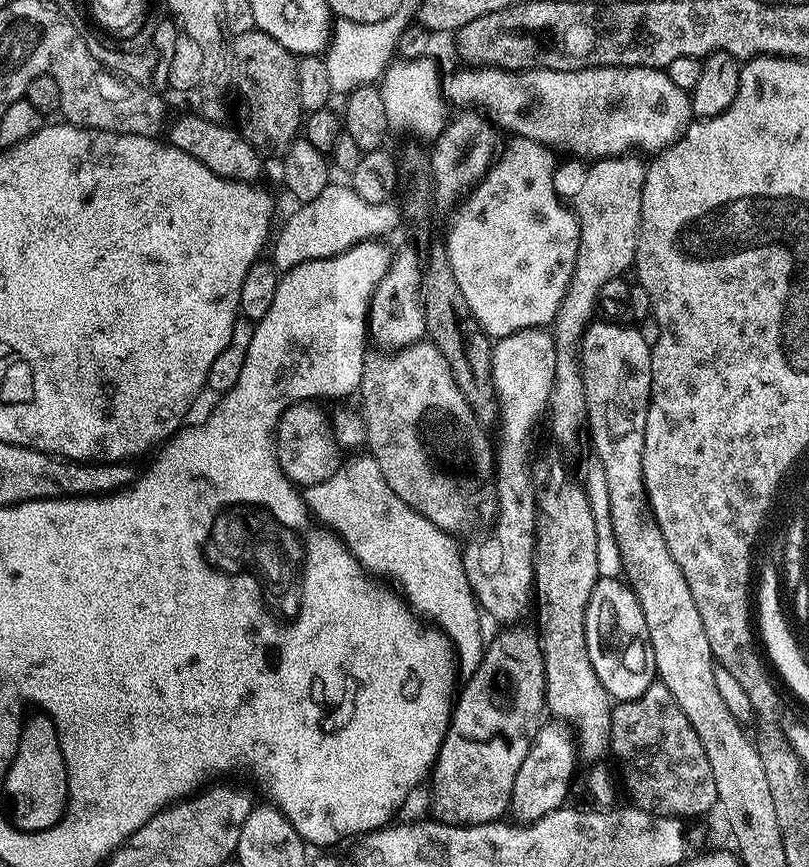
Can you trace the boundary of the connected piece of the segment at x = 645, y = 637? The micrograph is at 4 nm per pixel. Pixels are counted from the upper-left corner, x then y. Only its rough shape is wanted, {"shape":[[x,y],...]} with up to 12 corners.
{"shape":[[619,577],[596,581],[586,642],[615,701],[655,681],[641,604]]}

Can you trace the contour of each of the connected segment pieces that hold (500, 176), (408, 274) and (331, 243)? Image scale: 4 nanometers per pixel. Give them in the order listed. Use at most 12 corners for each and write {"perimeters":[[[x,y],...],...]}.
{"perimeters":[[[512,138],[457,206],[455,281],[493,341],[555,321],[576,214]],[[396,252],[368,307],[373,345],[425,339],[421,261]],[[336,182],[301,203],[270,248],[287,270],[384,238],[395,203],[344,204]]]}

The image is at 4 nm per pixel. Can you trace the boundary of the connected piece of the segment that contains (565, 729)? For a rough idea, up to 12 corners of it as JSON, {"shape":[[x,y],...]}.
{"shape":[[537,727],[514,778],[510,812],[531,822],[565,807],[578,737]]}

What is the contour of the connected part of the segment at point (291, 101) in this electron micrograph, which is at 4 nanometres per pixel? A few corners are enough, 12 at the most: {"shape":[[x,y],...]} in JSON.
{"shape":[[231,37],[248,141],[283,153],[302,128],[297,57]]}

